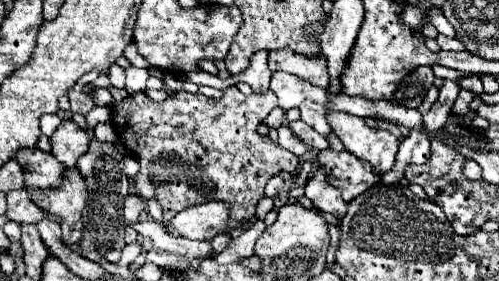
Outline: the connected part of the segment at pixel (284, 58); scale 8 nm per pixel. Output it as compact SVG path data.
M283 47L271 51L268 57L268 66L271 73L284 71L300 75L305 81L317 87L329 87L329 73L325 71L325 55L299 55L291 51L291 47Z

